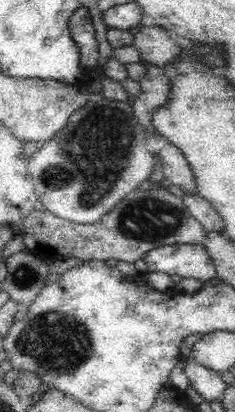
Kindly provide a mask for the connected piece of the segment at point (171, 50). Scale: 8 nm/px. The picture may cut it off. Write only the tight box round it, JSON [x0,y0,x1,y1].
[133,20,182,67]

